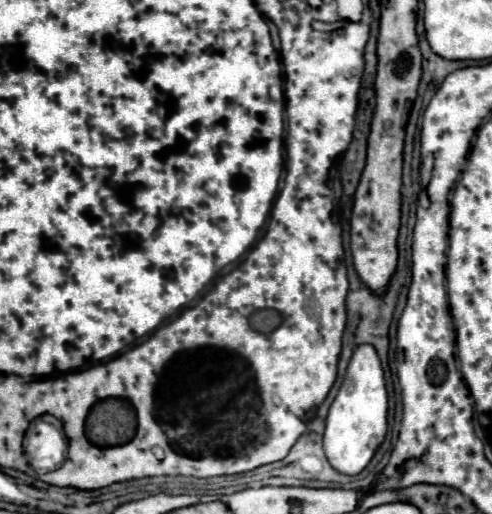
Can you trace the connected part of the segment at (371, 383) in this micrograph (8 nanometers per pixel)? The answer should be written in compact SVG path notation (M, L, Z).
M357 345L347 365L343 385L335 401L331 403L325 421L323 433L325 455L333 469L337 469L339 473L357 475L367 467L377 447L383 443L385 431L387 431L387 389L379 355L375 353L375 349L371 349L371 345Z

